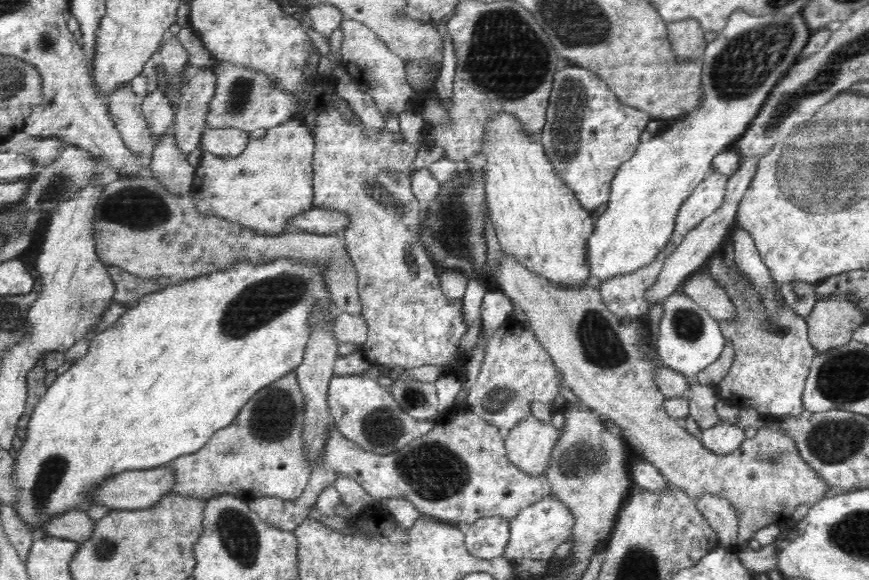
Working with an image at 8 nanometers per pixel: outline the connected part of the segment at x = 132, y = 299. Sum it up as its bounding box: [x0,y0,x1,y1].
[107,265,172,307]

